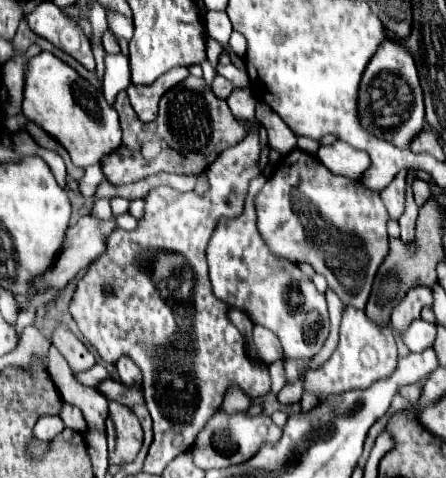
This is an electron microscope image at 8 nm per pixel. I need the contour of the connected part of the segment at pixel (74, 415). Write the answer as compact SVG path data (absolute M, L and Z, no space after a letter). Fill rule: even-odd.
M62 403L60 411L58 411L58 417L60 417L60 419L64 421L64 425L66 425L68 429L72 429L72 431L80 431L80 433L82 433L82 427L86 427L82 413L80 413L78 407L74 407L74 405Z

